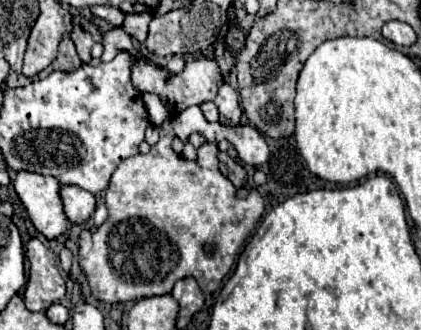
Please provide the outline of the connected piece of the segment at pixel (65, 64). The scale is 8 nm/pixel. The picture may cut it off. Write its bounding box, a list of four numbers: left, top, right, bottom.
[38,37,82,79]

